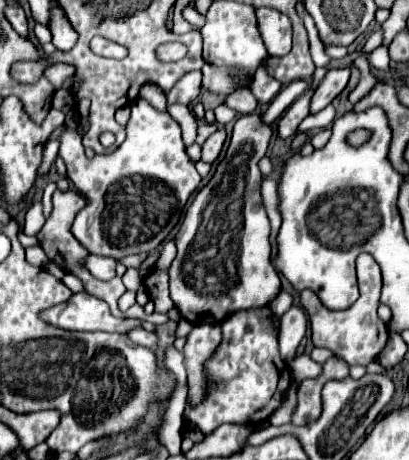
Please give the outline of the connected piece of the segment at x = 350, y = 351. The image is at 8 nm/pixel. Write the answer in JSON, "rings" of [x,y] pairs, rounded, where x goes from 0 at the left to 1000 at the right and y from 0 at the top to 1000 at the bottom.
{"rings":[[[883,550],[870,563],[870,593],[880,643],[875,654],[846,676],[807,676],[787,667],[778,646],[758,633],[733,637],[733,667],[753,685],[753,702],[763,715],[768,754],[807,759],[822,776],[836,776],[851,793],[900,793],[919,780],[919,772],[939,759],[949,741],[949,707],[924,693],[924,646],[934,626],[934,598],[927,576],[897,550]]]}

